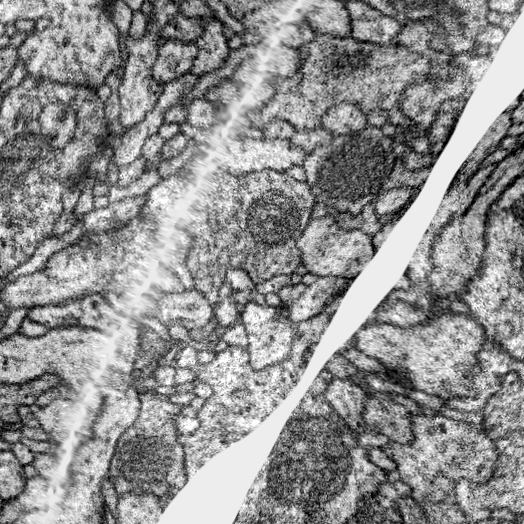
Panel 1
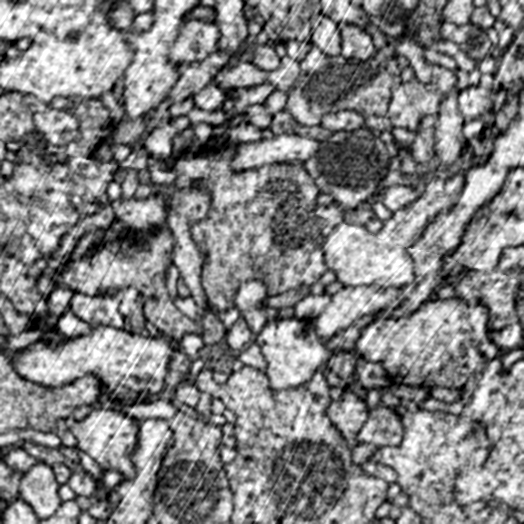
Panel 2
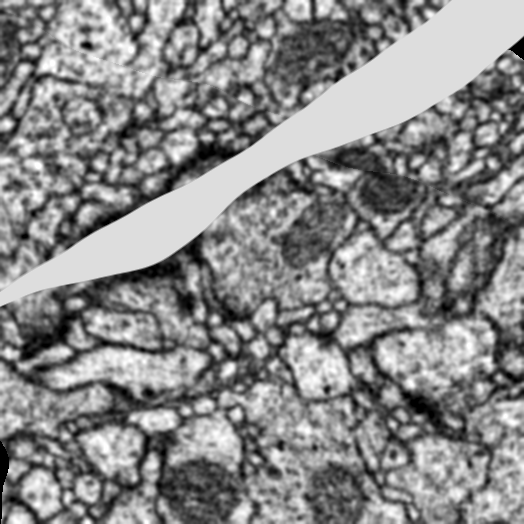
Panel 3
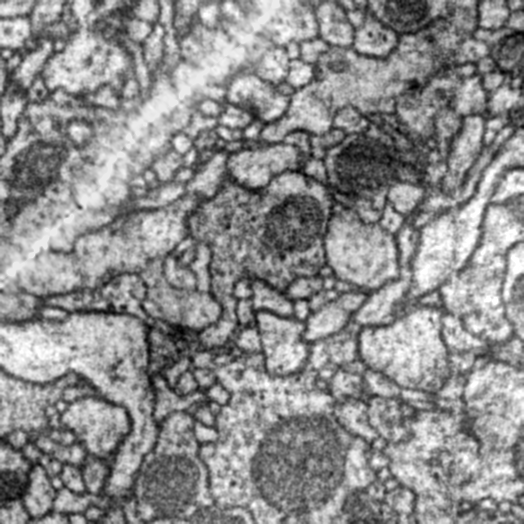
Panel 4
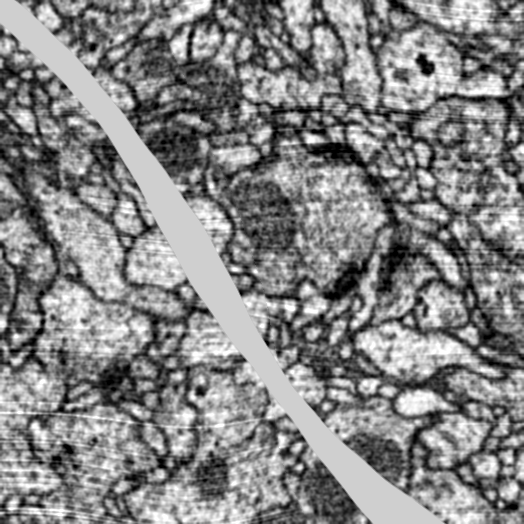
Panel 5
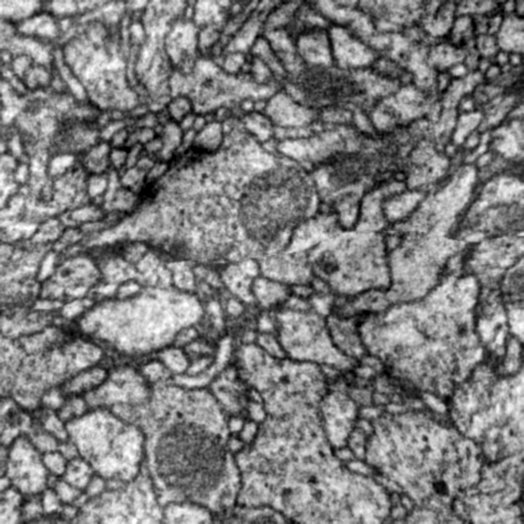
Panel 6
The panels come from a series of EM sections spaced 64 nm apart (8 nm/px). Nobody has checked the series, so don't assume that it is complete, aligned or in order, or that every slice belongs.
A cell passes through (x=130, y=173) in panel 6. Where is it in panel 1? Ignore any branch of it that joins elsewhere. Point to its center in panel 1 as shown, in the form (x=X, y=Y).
(x=128, y=173)

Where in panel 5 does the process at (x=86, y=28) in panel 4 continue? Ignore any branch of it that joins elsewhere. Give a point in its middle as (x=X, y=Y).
(x=419, y=67)

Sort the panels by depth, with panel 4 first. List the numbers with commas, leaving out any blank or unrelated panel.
4, 1, 2, 3, 5, 6

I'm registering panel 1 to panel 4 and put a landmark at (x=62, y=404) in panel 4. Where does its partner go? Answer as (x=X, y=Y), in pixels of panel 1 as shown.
(x=37, y=404)

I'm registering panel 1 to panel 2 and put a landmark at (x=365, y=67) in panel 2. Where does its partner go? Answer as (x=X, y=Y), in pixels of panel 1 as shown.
(x=383, y=51)

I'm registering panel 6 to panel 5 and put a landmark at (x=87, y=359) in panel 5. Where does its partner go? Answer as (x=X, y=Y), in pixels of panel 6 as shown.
(x=427, y=364)

